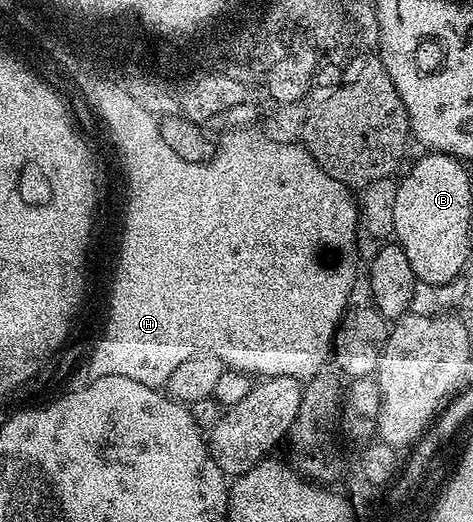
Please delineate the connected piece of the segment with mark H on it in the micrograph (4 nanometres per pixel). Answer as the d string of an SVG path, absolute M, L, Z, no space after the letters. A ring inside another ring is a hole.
M116 86L97 88L91 92L91 105L95 113L103 115L113 125L114 136L120 151L128 158L131 169L131 203L127 205L129 216L125 227L124 249L121 251L120 271L113 288L112 320L109 320L109 332L101 341L97 355L93 357L92 373L102 376L105 372L119 372L125 378L143 382L143 386L161 388L171 378L171 373L182 362L187 362L197 352L210 352L224 362L226 369L245 373L250 378L268 378L270 376L290 376L296 380L310 377L311 373L326 367L331 356L333 336L337 333L353 296L353 287L357 284L357 232L359 236L359 204L354 193L343 182L334 183L318 171L313 160L289 146L271 144L266 140L244 142L238 136L221 148L217 158L203 158L202 168L183 164L175 150L166 148L158 140L156 129L149 125L143 111L131 107L128 96L122 95Z

